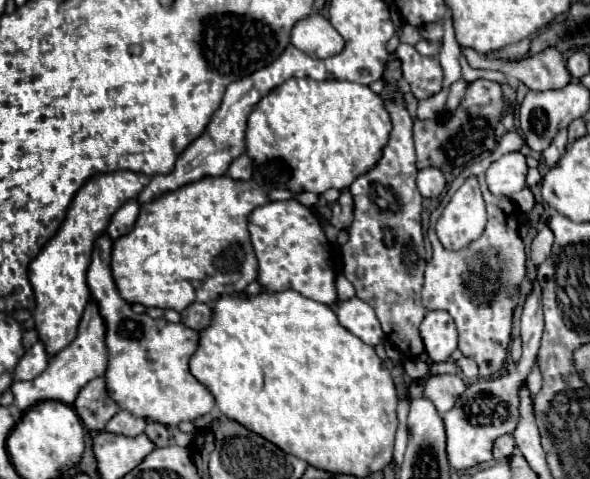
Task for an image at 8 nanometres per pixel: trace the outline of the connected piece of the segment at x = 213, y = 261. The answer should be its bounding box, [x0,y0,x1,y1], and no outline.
[110,175,268,311]

